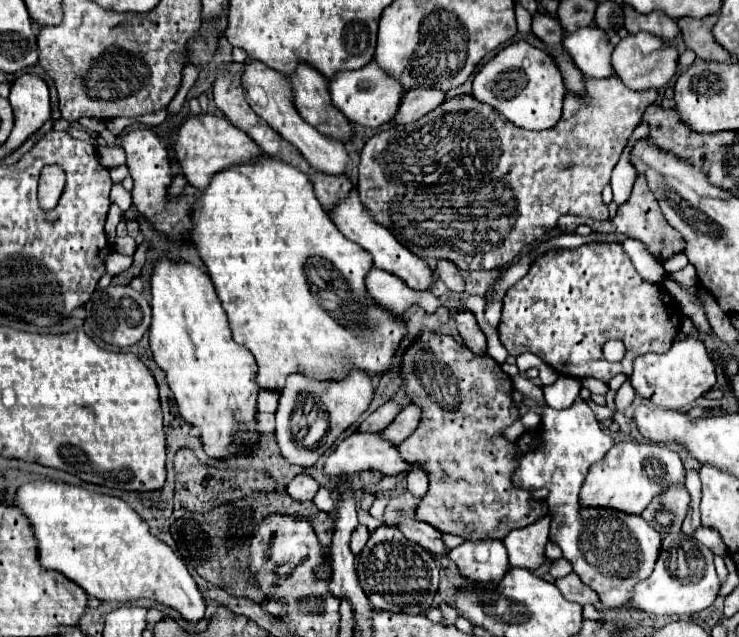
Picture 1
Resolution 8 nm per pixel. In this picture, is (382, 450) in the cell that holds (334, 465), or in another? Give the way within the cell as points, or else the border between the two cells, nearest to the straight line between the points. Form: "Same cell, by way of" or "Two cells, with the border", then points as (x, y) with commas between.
Same cell, by way of (359, 457)

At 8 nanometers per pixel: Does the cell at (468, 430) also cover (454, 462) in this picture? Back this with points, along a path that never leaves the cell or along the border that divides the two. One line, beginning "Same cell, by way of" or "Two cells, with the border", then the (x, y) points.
Same cell, by way of (460, 472), (453, 467)

